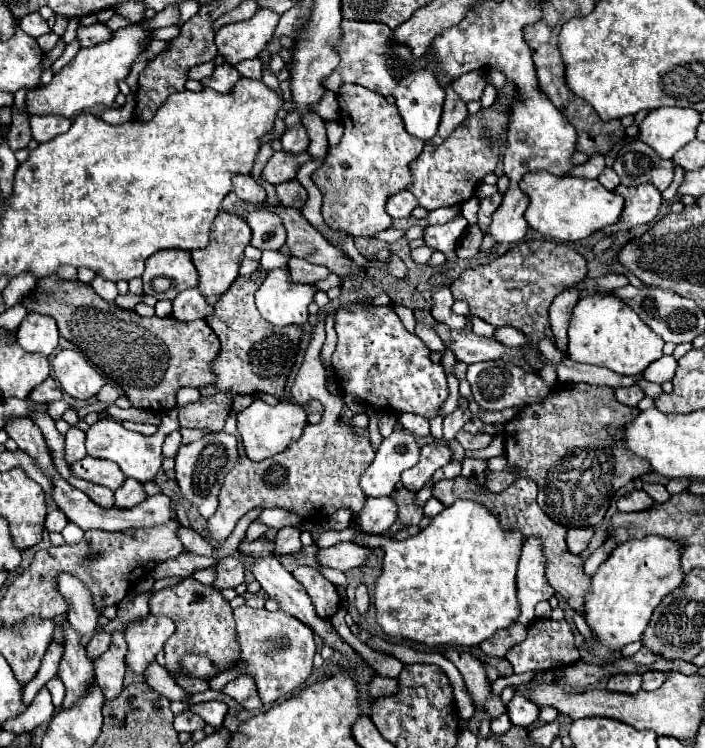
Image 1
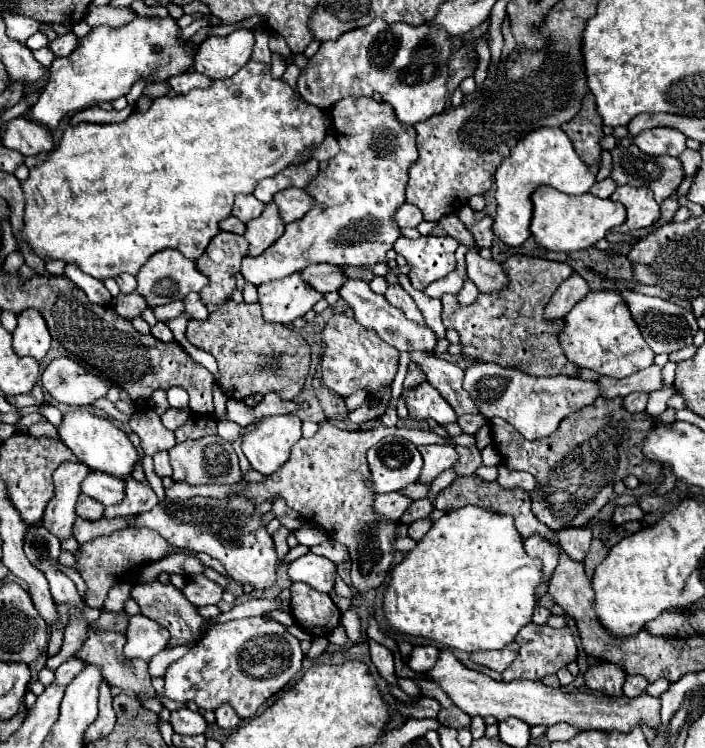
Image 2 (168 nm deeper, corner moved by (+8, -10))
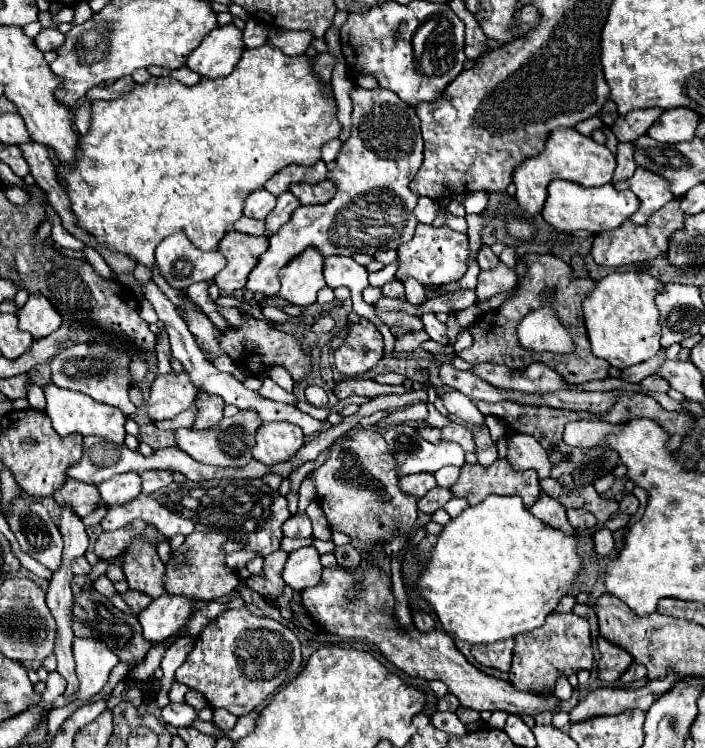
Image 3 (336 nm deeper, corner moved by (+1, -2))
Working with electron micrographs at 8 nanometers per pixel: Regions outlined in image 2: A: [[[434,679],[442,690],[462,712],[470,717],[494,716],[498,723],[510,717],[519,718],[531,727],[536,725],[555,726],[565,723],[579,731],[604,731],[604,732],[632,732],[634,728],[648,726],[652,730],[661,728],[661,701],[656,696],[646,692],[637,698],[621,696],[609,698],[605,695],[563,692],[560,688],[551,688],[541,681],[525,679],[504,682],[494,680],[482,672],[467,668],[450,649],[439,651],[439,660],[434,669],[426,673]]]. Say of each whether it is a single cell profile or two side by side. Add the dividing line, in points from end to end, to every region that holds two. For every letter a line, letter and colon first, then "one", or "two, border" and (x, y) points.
A: one

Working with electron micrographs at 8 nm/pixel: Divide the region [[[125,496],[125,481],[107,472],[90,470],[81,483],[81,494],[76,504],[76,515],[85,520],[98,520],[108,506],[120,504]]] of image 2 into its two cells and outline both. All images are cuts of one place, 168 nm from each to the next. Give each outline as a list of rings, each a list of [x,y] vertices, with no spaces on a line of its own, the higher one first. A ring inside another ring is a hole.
[[[91,469],[81,483],[81,493],[98,500],[104,507],[113,506],[120,504],[125,496],[125,481]]]
[[[81,493],[76,504],[76,515],[85,520],[98,520],[104,515],[105,507],[98,500]]]

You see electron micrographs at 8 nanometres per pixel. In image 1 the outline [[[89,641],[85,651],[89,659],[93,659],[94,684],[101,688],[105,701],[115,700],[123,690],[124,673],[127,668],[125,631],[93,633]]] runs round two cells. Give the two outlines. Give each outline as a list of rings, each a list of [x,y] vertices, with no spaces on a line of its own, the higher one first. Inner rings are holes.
[[[113,631],[109,650],[106,650],[105,654],[101,654],[96,660],[93,660],[94,684],[101,688],[105,701],[115,700],[121,695],[124,673],[127,668],[125,662],[126,654],[125,631]]]
[[[93,633],[89,641],[90,642],[85,646],[86,655],[89,655],[89,659],[96,660],[98,656],[105,654],[106,650],[109,650],[111,644],[111,633]]]

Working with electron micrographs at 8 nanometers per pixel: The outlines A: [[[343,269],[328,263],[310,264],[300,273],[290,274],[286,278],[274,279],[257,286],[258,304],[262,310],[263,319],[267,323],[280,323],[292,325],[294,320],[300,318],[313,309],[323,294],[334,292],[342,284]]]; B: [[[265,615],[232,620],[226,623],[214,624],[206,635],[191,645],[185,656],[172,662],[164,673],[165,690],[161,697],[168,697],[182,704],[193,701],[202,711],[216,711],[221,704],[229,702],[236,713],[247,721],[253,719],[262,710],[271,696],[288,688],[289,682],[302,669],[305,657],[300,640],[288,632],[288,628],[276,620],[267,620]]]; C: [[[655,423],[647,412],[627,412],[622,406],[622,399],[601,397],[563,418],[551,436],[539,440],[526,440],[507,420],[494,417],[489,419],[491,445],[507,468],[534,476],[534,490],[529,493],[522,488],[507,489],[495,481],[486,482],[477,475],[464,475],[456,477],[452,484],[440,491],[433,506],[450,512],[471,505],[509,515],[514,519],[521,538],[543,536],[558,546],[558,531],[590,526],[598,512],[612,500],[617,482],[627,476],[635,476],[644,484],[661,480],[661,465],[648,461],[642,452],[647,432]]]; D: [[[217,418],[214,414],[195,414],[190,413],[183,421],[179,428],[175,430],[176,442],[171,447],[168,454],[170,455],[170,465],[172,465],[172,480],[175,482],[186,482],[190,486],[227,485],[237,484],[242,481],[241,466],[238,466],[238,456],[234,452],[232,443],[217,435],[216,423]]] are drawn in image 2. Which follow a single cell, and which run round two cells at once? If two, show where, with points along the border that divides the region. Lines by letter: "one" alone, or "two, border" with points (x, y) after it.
A: two, border (299, 273), (304, 281), (322, 295)
B: one
C: two, border (530, 493), (530, 508), (533, 514), (557, 532)
D: two, border (216, 435), (203, 435), (177, 443)

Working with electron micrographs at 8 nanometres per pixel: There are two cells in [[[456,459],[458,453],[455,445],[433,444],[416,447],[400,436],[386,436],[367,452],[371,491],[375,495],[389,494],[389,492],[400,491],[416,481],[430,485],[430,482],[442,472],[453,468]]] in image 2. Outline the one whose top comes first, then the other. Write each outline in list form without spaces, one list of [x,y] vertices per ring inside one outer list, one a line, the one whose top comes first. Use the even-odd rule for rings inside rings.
[[[386,436],[367,452],[371,491],[375,495],[400,491],[418,481],[423,467],[420,451],[400,436]]]
[[[433,444],[429,446],[421,445],[417,448],[423,459],[423,467],[417,481],[420,484],[430,485],[430,482],[442,472],[453,468],[456,459],[458,459],[455,445]]]

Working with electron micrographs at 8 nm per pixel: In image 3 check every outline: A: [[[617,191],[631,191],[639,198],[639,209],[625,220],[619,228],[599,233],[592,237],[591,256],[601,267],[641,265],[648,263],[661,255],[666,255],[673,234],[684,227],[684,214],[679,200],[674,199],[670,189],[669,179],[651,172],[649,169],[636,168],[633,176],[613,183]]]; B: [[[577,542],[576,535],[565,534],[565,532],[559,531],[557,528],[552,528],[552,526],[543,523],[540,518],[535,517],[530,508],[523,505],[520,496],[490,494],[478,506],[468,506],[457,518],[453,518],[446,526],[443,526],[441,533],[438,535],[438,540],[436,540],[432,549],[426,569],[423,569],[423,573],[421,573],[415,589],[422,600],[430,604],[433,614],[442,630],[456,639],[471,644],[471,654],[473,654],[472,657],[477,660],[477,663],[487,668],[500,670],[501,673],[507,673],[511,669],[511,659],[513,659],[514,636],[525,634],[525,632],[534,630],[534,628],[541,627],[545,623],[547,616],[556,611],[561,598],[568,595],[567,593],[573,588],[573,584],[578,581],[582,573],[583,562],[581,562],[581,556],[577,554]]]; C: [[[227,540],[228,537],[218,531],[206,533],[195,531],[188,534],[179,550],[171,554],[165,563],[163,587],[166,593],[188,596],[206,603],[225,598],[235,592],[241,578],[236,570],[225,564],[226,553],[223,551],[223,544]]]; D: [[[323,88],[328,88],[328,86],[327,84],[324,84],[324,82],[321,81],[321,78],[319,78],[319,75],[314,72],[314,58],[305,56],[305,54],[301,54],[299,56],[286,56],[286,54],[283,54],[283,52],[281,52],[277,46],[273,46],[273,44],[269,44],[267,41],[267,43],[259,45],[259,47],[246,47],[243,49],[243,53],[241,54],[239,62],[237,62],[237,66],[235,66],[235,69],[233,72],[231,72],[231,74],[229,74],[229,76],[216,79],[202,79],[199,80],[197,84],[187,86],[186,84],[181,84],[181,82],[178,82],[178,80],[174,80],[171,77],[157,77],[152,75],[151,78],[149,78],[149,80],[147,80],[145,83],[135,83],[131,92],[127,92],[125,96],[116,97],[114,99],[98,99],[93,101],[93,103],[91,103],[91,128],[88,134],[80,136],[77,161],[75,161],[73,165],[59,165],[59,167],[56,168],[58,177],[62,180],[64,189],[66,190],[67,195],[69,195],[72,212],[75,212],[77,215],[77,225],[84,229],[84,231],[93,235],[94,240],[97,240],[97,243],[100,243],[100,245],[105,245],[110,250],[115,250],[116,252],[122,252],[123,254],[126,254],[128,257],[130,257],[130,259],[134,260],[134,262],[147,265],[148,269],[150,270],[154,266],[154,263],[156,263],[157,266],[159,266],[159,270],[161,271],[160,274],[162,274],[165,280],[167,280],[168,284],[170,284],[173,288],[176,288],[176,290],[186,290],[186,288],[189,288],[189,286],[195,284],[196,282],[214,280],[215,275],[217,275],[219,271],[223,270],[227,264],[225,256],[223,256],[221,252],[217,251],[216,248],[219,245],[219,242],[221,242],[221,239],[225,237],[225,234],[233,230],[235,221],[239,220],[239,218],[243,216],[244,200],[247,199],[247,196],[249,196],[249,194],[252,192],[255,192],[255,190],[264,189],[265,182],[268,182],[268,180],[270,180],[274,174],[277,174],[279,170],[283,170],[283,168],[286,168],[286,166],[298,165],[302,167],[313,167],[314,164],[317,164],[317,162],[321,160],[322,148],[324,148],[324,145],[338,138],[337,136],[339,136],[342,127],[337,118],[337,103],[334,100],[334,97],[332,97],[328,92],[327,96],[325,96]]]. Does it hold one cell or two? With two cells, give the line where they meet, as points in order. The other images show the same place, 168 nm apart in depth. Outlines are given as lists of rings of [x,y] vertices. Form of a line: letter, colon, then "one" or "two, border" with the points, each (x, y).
A: two, border (674, 199), (671, 199), (657, 209), (642, 224), (635, 223), (629, 219)
B: two, border (513, 639), (506, 638), (471, 645)
C: one
D: two, border (215, 250), (201, 249), (183, 232), (176, 232), (168, 235), (154, 249), (155, 262)

